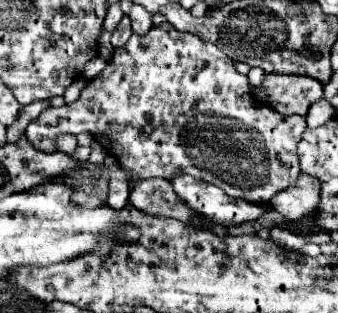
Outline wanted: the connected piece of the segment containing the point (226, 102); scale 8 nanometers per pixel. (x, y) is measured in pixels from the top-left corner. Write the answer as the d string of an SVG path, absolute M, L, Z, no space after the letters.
M165 22L161 26L153 26L147 36L133 34L123 48L115 50L103 74L83 88L77 102L43 110L39 118L27 126L25 134L41 152L55 152L59 132L75 136L89 132L109 154L117 158L123 170L131 172L133 180L171 180L181 174L191 174L193 178L219 186L229 196L263 206L271 200L271 196L295 184L295 178L301 172L297 144L305 128L307 122L301 116L283 118L259 102L251 94L247 76L241 76L233 68L233 60L217 50L215 44L207 44L199 40L199 36L191 36L187 32L177 32Z

